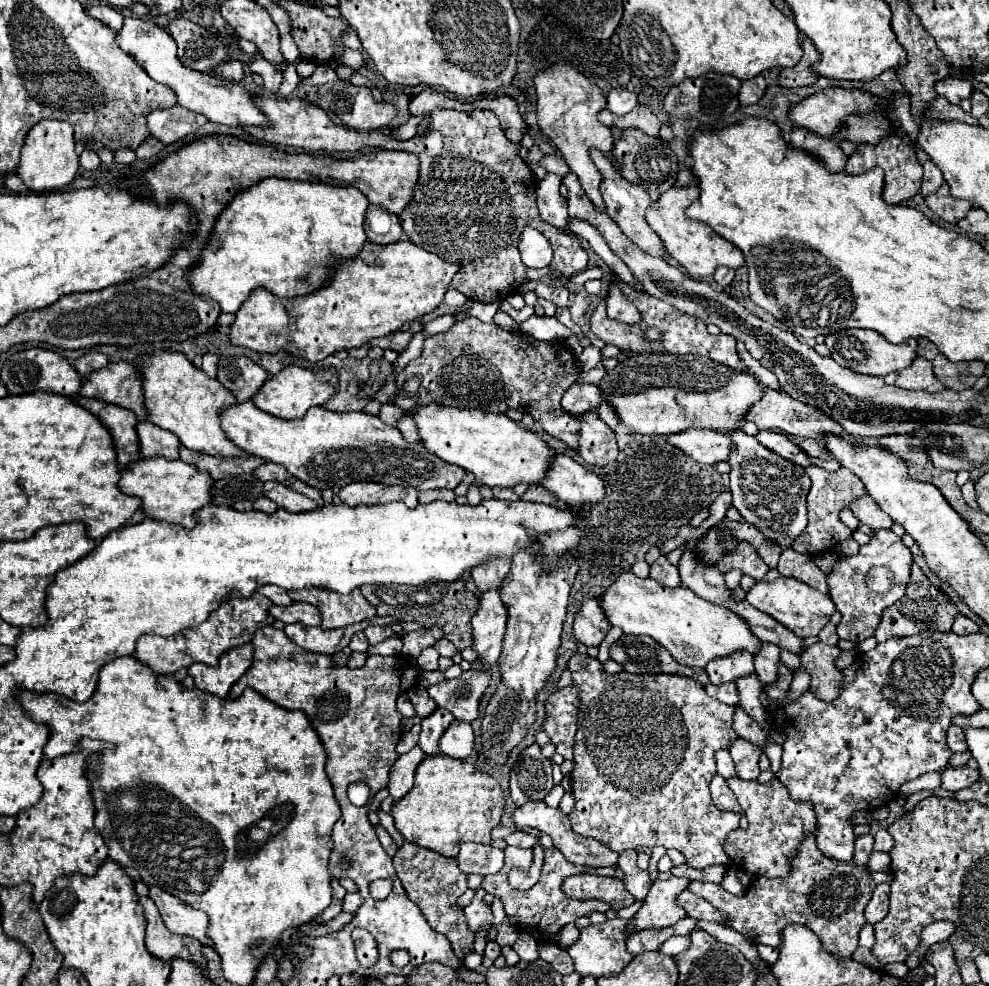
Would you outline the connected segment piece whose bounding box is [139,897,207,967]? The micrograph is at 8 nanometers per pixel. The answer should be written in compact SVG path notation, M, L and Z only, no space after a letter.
M139 897L139 905L143 907L145 919L147 919L145 943L151 955L167 963L171 963L173 957L181 957L181 959L199 963L203 967L207 965L207 959L201 953L203 945L191 937L183 937L167 931L165 923L159 919L159 909L155 907L155 903L151 903L151 897Z

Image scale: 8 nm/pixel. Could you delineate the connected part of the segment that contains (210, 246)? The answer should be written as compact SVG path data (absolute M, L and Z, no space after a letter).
M261 179L259 183L255 183L249 189L239 191L239 195L235 195L235 199L231 199L231 203L225 207L225 211L219 215L219 219L215 221L215 229L211 231L205 247L201 249L199 261L195 261L195 265L191 265L185 271L185 279L191 285L191 289L195 289L197 295L209 297L213 301L217 301L221 305L221 311L225 313L237 313L239 307L243 305L243 301L249 297L249 293L255 287L265 287L278 297L291 298L299 295L305 295L319 288L319 283L323 285L329 277L327 267L337 259L337 257L353 257L359 253L359 249L363 247L363 243L367 241L365 231L363 231L363 219L365 219L365 209L367 209L369 201L367 197L355 189L355 187L339 187L339 185L329 185L329 183L321 183L321 181L291 181L291 179Z

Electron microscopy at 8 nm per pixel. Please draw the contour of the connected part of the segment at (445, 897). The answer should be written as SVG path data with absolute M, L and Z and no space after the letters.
M405 841L395 855L393 867L395 867L409 899L415 905L419 905L427 923L451 941L455 955L465 957L467 953L471 953L475 937L471 935L471 931L467 927L467 919L465 919L463 911L459 911L459 907L457 907L457 899L469 889L467 887L467 875L463 871L459 871L455 859L443 857L435 851L427 851L425 847L419 847L415 843Z

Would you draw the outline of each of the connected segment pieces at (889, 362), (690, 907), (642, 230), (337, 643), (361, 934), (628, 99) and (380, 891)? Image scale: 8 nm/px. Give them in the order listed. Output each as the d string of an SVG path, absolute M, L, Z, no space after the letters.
M847 329L847 331L831 333L825 337L825 345L831 351L831 357L841 367L847 367L855 373L877 375L877 377L885 377L887 373L899 373L901 369L909 367L911 361L915 359L915 349L917 349L915 339L907 339L899 345L891 345L887 343L887 339L883 339L883 335L871 329Z
M684 890L679 895L679 903L681 907L687 911L689 917L695 917L695 919L707 919L707 921L719 921L719 913L717 909L713 909L703 897L699 895L691 895L691 891Z
M591 149L589 151L591 155L591 161L595 163L595 167L601 171L603 179L601 179L601 195L603 195L603 201L605 201L605 207L607 207L607 215L621 227L621 231L645 253L649 255L655 255L655 257L661 257L665 255L665 249L663 249L663 241L657 237L657 233L649 227L649 223L645 221L645 211L647 207L653 203L651 197L647 195L647 191L635 183L629 183L627 179L623 179L619 175L619 171L613 169L613 163L607 155L603 155L599 149Z
M375 617L373 621L367 621L367 623L357 623L357 625L347 625L343 629L331 629L331 631L325 631L321 627L305 627L305 625L299 625L299 623L293 623L293 625L285 625L285 635L295 641L299 647L307 649L307 651L313 651L313 653L327 653L327 655L333 655L341 649L345 649L351 641L351 637L357 633L357 631L363 631L369 623L375 623L375 625L389 625L393 623L395 619L385 619L385 617Z
M356 928L352 932L356 956L364 967L371 967L378 959L377 943L374 937L365 929Z
M611 89L609 97L607 97L607 109L613 115L627 115L637 107L637 95L633 91L627 89Z
M378 879L370 885L370 893L377 900L385 899L392 891L393 881L390 879Z

